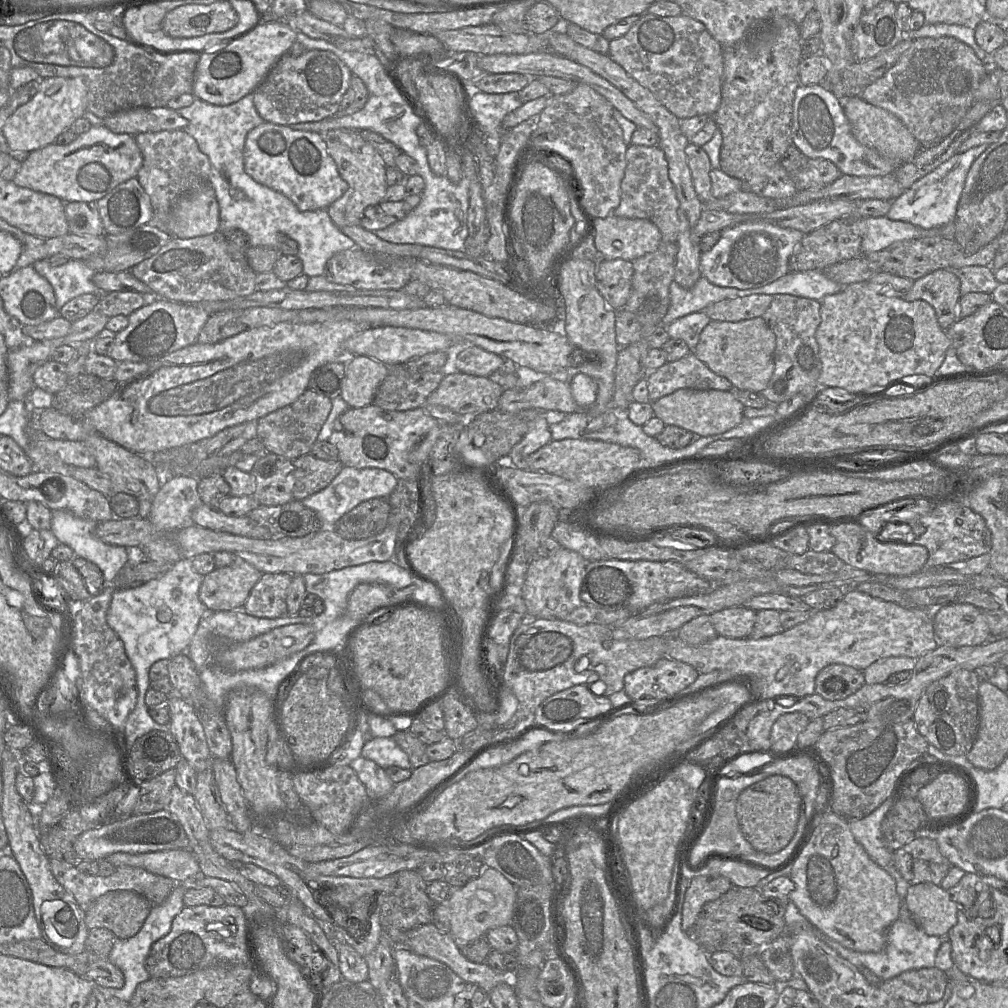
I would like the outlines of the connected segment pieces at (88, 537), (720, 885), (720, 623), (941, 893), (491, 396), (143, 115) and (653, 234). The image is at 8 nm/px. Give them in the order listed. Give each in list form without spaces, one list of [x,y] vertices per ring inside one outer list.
[[[52,510],[51,531],[58,541],[70,546],[77,556],[95,563],[101,569],[105,582],[111,582],[131,558],[131,550],[101,541],[95,535],[98,523],[94,520],[79,518],[65,510]]]
[[[705,875],[693,878],[686,891],[682,907],[682,930],[693,937],[693,926],[702,907],[718,899],[732,887],[731,881],[721,875]]]
[[[742,605],[717,611],[710,615],[710,621],[720,636],[746,638],[754,627],[756,614],[756,611]]]
[[[928,882],[910,885],[905,905],[916,924],[929,936],[947,935],[957,923],[957,905],[940,885]]]
[[[455,372],[444,376],[426,403],[447,407],[463,418],[469,418],[496,409],[504,390],[489,377]]]
[[[135,107],[107,116],[102,125],[114,133],[135,136],[144,132],[183,130],[188,121],[168,107]]]
[[[611,214],[605,218],[595,218],[594,225],[594,245],[599,252],[600,259],[634,261],[656,251],[662,242],[659,228],[647,219],[629,219]]]

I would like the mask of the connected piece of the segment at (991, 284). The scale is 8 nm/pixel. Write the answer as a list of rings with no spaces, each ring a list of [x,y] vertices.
[[[965,266],[951,270],[961,282],[961,296],[971,292],[991,294],[1000,284],[994,275],[991,266]]]

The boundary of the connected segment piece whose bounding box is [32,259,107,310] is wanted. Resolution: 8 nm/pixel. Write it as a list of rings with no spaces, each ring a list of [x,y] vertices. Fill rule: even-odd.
[[[42,259],[32,266],[52,286],[57,310],[72,298],[82,294],[91,293],[98,298],[107,294],[93,282],[96,271],[82,260],[69,259],[65,264],[52,266],[47,259]]]

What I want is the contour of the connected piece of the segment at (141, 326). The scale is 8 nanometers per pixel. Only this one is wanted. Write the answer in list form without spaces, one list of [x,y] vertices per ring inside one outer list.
[[[158,299],[144,304],[128,315],[127,326],[113,335],[108,355],[116,362],[151,363],[197,342],[210,314],[199,305]]]

